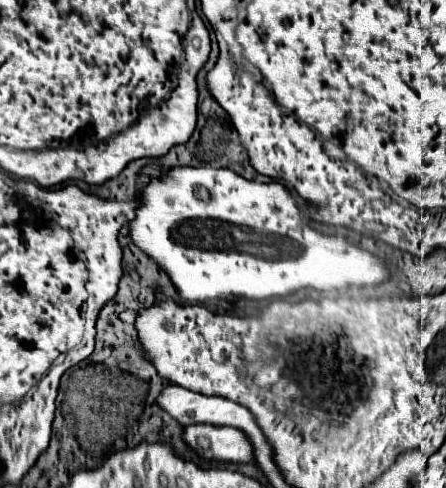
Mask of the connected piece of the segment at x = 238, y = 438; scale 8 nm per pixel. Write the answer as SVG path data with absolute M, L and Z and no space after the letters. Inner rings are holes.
M209 423L189 425L183 439L205 459L255 463L255 449L243 431L235 427L211 427Z

